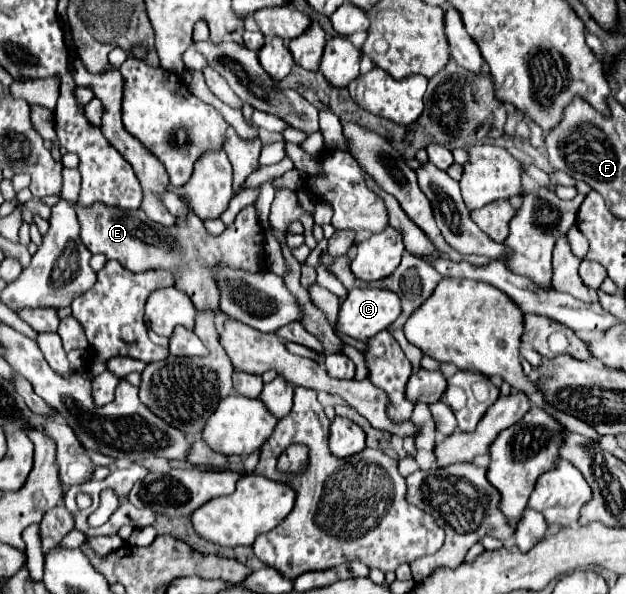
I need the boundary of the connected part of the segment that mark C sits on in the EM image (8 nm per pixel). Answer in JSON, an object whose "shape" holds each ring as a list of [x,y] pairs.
{"shape":[[[364,287],[352,289],[340,305],[338,331],[368,341],[376,333],[390,327],[402,313],[400,297],[388,289]]]}

